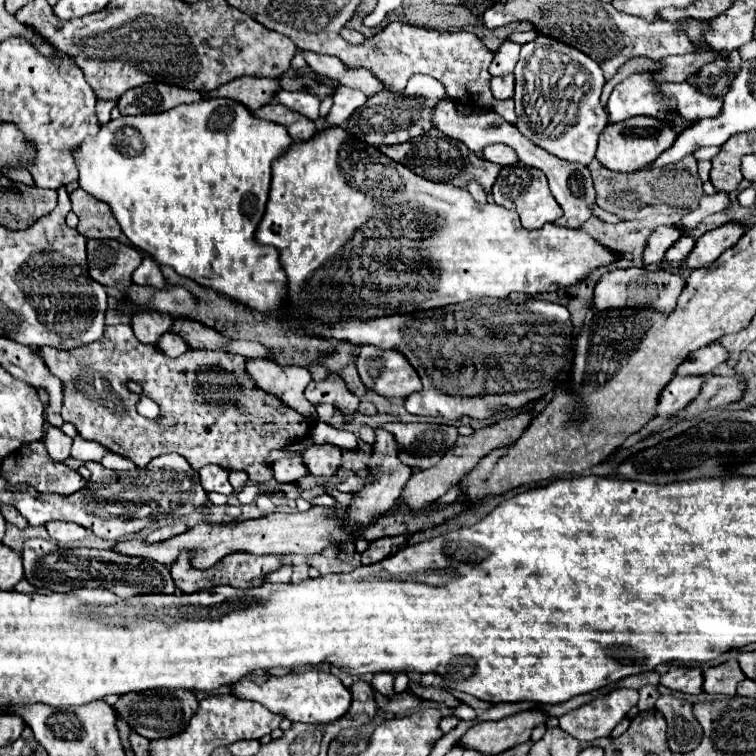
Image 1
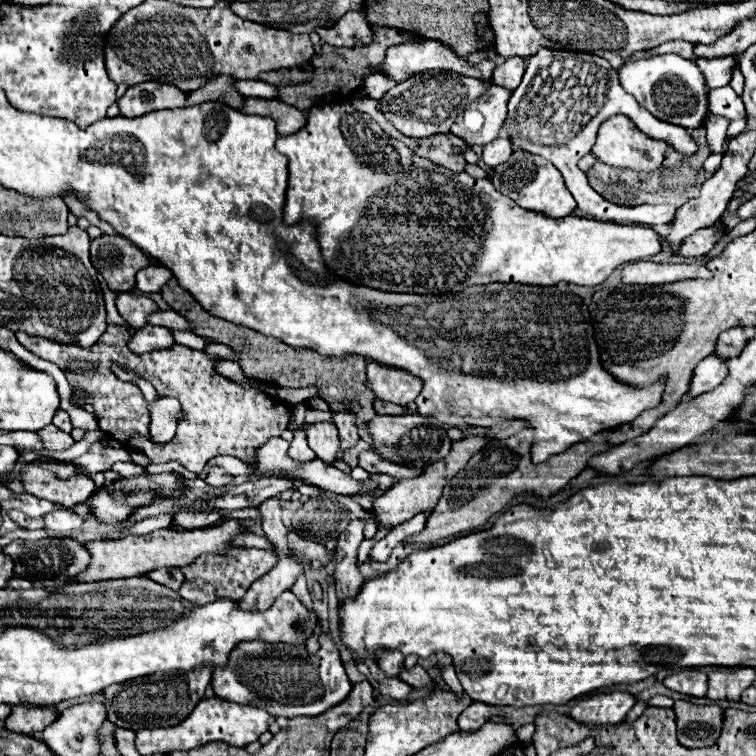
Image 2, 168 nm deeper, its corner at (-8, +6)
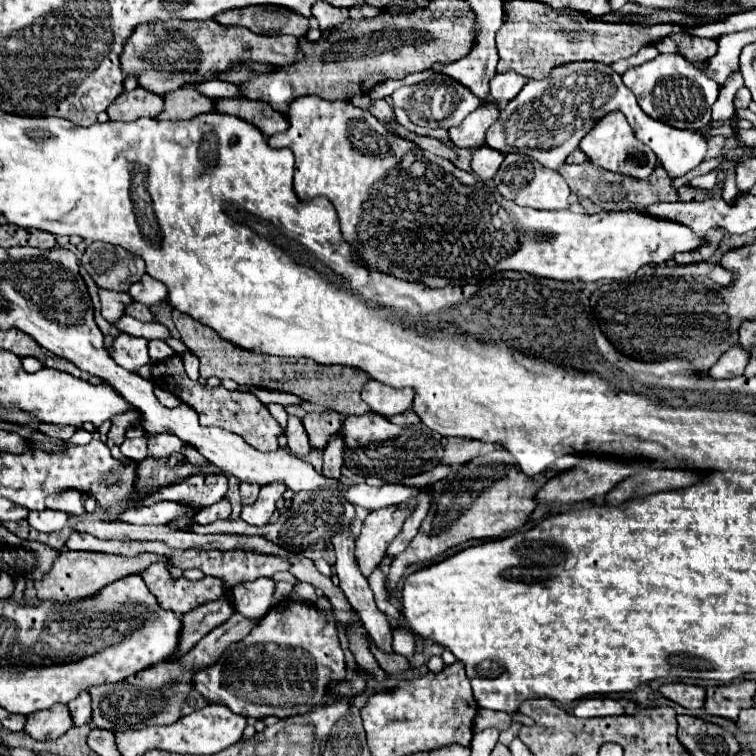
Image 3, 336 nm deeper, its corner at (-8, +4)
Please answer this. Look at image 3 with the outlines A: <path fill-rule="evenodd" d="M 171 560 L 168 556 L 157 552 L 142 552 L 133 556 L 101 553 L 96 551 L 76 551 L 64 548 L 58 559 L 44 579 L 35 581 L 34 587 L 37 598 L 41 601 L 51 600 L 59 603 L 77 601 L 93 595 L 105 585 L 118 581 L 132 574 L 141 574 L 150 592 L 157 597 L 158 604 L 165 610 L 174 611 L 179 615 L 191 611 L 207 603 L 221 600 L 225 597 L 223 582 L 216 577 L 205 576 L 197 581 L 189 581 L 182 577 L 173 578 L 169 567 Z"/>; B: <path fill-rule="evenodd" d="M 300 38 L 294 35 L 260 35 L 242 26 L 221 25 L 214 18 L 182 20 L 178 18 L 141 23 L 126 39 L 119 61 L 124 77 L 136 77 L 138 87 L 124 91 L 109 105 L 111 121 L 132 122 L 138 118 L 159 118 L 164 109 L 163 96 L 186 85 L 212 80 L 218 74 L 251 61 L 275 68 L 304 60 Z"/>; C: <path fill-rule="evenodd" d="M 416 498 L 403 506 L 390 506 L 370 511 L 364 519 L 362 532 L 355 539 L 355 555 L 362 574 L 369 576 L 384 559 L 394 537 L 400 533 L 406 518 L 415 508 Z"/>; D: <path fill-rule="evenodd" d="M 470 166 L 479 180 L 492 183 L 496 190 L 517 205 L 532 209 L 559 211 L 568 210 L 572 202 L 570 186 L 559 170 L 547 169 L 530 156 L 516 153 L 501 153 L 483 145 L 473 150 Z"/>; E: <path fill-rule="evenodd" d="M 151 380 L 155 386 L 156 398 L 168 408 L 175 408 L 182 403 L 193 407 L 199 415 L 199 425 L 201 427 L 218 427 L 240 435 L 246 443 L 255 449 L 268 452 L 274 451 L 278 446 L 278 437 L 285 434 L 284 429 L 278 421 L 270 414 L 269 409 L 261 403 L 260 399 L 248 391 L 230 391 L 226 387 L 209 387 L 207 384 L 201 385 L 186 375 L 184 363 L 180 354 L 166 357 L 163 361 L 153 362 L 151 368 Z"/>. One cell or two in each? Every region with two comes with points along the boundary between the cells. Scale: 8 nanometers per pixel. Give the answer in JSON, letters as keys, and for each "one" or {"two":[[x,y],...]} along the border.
{"A":{"two":[[169,566],[158,561],[151,564],[141,574]]},"B":{"two":[[138,86],[152,90],[162,96]]},"C":"one","D":{"two":[[505,154],[491,180],[492,182]]},"E":{"two":[[155,387],[159,386],[164,390],[168,390],[182,402]]}}

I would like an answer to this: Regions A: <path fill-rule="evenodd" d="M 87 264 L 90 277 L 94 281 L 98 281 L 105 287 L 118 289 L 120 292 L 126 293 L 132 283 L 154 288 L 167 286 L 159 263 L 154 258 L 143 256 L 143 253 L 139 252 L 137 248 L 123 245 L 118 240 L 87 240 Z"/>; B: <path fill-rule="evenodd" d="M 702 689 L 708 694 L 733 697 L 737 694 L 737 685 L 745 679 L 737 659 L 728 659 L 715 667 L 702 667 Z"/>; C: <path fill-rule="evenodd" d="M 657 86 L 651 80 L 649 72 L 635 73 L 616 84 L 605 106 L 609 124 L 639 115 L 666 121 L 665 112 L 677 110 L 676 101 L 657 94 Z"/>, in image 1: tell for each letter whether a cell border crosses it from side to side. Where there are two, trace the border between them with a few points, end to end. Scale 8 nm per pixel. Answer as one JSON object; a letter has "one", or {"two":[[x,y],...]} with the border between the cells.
{"A":{"two":[[143,256],[131,275],[133,282]]},"B":"one","C":"one"}

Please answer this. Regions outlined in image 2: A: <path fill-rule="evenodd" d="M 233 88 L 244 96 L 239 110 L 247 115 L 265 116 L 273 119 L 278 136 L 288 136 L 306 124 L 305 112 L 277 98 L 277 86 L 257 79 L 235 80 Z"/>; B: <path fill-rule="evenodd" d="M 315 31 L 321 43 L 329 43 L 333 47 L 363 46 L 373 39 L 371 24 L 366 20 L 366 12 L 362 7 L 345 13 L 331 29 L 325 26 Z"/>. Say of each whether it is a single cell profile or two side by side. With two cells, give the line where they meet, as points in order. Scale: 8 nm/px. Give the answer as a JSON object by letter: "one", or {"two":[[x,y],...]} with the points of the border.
{"A":{"two":[[245,97],[261,97],[276,98]]},"B":"one"}

